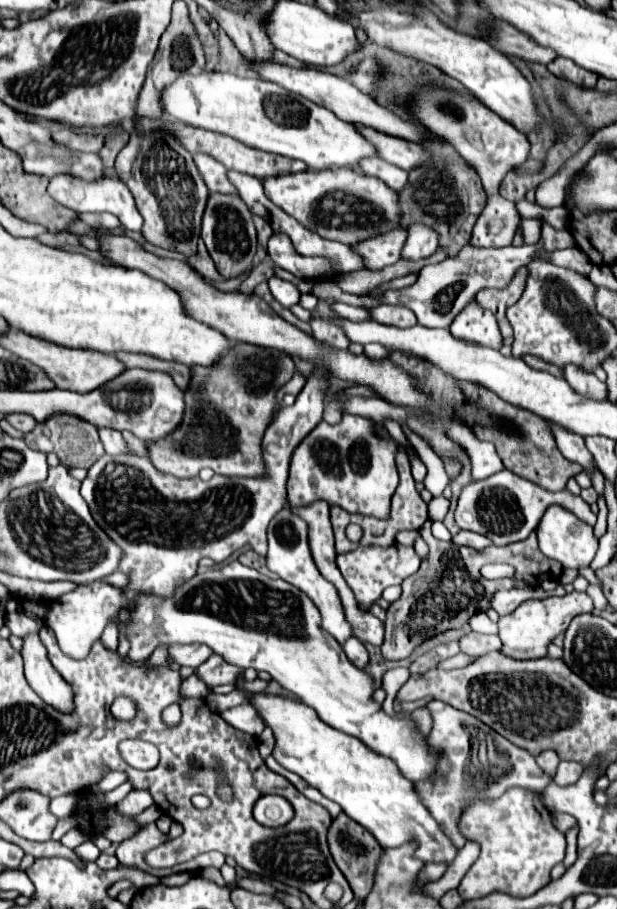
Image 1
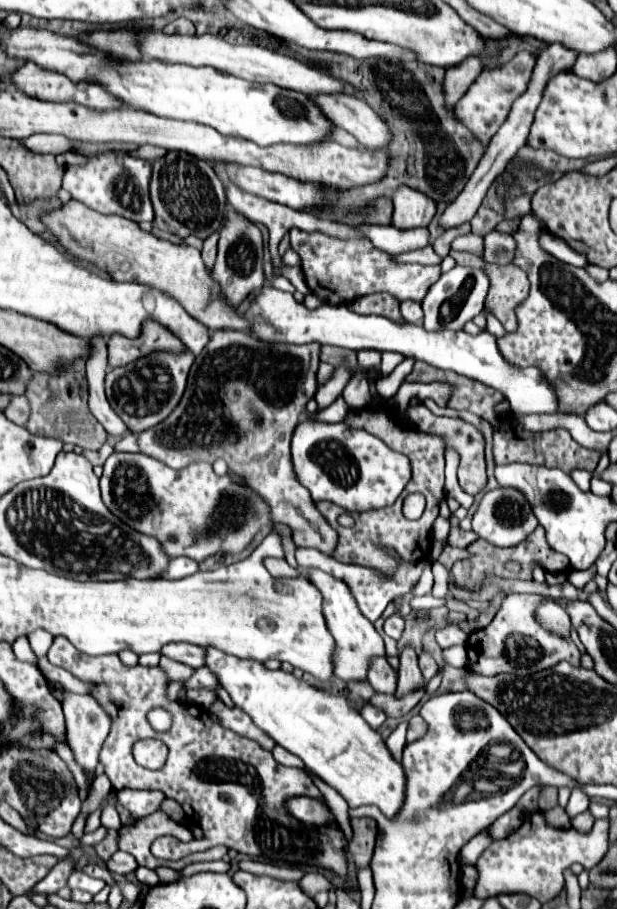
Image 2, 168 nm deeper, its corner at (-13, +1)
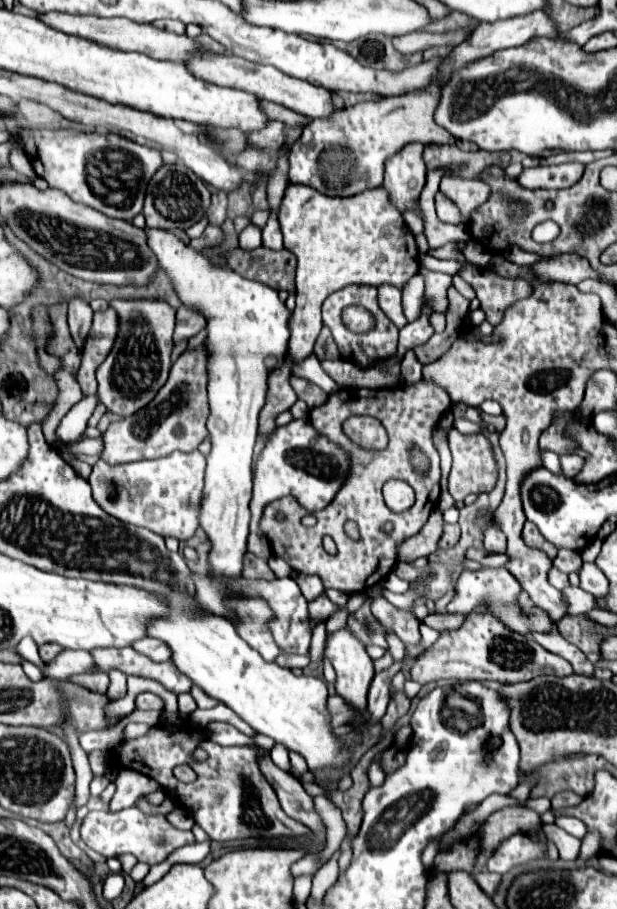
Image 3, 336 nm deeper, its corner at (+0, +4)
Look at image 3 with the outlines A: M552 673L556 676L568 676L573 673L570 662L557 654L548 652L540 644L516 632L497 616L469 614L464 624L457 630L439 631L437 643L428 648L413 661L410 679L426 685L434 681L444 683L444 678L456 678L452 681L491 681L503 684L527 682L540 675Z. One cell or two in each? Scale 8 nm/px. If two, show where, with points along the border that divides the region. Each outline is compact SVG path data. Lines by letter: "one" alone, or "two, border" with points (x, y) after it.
A: one

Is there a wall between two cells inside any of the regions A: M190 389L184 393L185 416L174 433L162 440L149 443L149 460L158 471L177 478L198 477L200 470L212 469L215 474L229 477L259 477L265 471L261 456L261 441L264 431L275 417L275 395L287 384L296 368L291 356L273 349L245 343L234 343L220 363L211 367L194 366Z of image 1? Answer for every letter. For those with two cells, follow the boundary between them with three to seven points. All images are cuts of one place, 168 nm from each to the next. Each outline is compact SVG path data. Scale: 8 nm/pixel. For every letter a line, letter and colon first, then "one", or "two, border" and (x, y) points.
A: one

